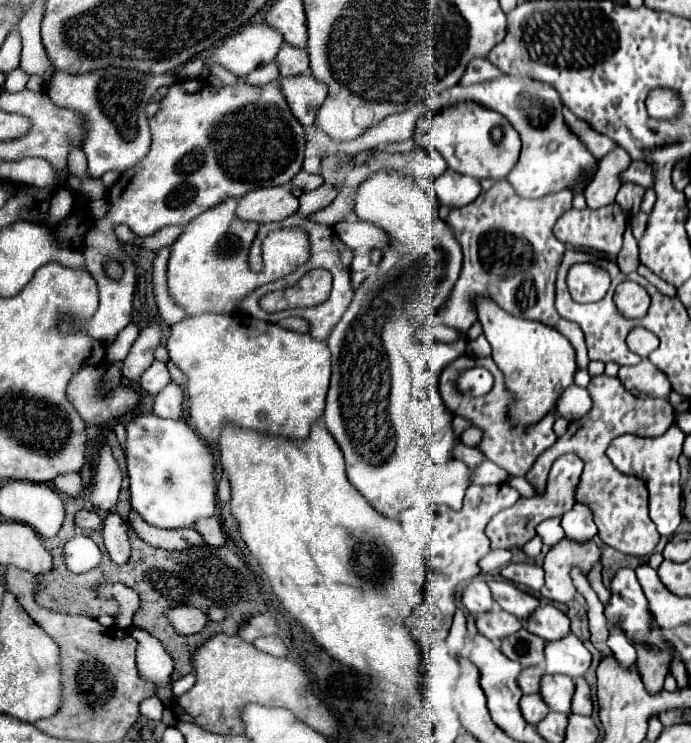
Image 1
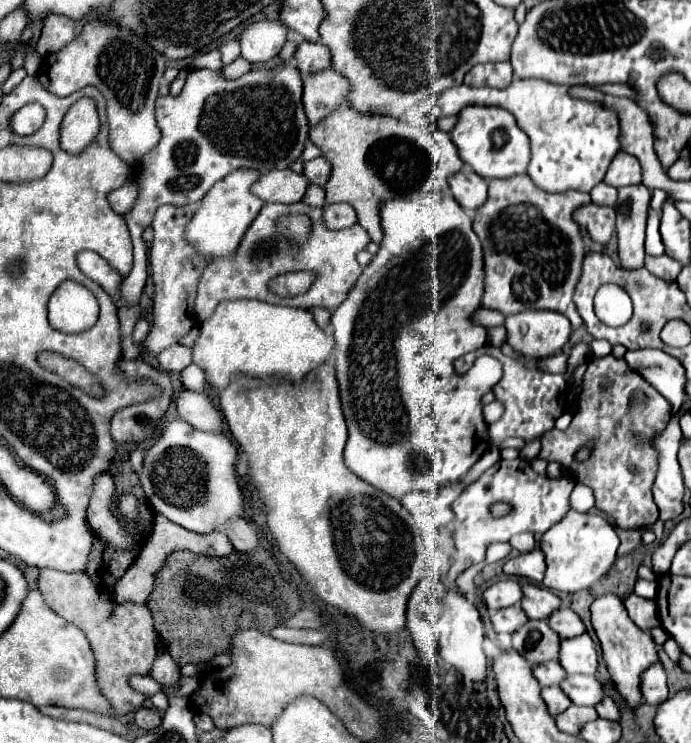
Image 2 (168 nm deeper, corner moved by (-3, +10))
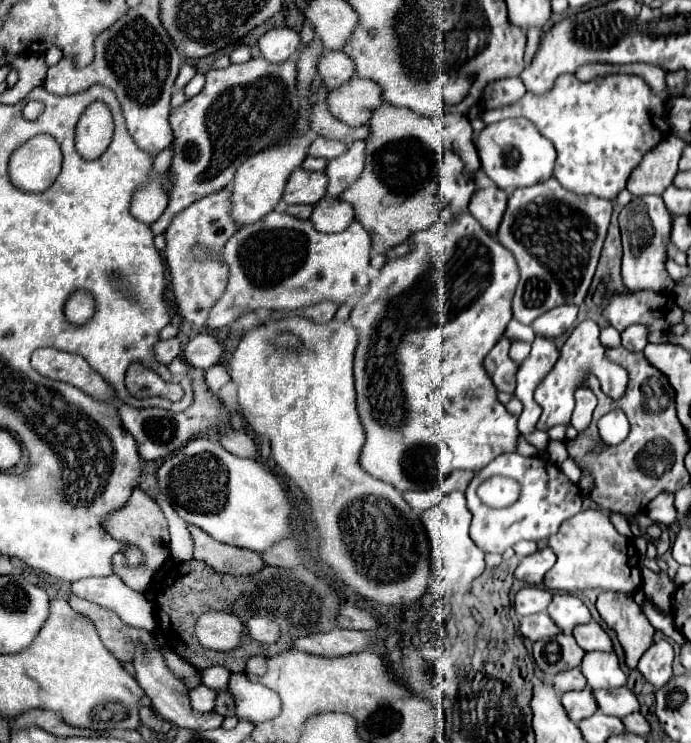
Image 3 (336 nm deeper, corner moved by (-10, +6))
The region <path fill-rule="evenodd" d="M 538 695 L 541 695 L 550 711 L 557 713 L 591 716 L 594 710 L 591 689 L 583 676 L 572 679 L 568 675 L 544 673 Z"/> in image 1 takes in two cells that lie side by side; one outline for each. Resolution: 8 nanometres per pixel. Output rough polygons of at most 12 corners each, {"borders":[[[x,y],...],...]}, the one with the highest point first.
{"borders":[[[544,673],[538,695],[550,711],[570,713],[574,679]],[[575,678],[571,712],[591,716],[589,684]]]}

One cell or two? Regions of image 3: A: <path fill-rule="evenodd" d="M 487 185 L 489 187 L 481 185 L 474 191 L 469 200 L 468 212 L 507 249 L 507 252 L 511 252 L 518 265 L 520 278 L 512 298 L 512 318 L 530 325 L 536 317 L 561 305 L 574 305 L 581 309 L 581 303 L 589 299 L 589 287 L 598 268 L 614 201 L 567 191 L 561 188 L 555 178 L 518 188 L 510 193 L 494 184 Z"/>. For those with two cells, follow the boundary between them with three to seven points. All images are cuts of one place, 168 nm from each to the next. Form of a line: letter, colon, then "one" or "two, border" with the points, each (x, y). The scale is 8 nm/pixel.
A: two, border (509, 193), (504, 213), (493, 234)

